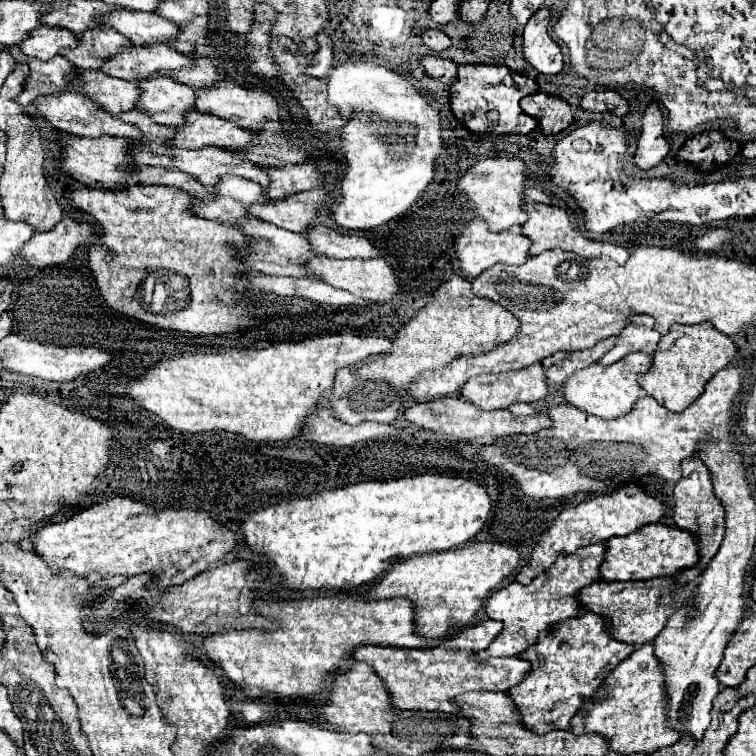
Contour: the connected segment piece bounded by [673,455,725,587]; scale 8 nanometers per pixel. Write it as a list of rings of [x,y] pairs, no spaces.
[[[687,457],[683,463],[683,477],[681,481],[675,485],[675,507],[673,507],[673,521],[679,529],[689,531],[695,539],[697,539],[697,553],[699,553],[699,561],[697,565],[679,571],[677,575],[673,575],[673,581],[677,581],[677,585],[689,585],[693,583],[703,569],[707,567],[709,559],[713,559],[713,555],[719,551],[719,545],[723,541],[723,533],[725,533],[725,511],[719,505],[717,497],[713,495],[713,483],[709,477],[709,471],[705,469],[703,461],[699,461],[699,457]]]

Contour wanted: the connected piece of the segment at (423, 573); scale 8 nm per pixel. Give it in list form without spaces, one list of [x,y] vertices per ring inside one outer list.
[[[475,543],[463,549],[415,555],[397,561],[369,591],[369,599],[409,599],[415,607],[415,631],[427,639],[441,639],[447,637],[451,627],[459,629],[471,625],[471,619],[477,617],[485,597],[517,569],[519,561],[517,549],[505,543]]]

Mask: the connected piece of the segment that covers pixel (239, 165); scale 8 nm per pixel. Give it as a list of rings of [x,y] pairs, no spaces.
[[[205,147],[205,149],[173,149],[171,157],[175,161],[175,169],[195,177],[201,185],[213,185],[217,177],[225,173],[233,173],[237,177],[255,181],[259,185],[269,185],[265,177],[265,169],[251,163],[243,153],[233,153],[221,147]]]

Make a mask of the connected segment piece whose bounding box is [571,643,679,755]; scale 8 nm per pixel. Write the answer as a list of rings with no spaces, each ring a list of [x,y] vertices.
[[[645,643],[641,649],[635,649],[617,669],[613,669],[603,685],[597,689],[597,693],[589,699],[583,701],[581,709],[575,713],[571,719],[571,733],[575,735],[585,735],[585,733],[597,733],[603,735],[609,743],[609,751],[615,753],[655,753],[661,747],[669,747],[677,743],[677,733],[673,729],[665,729],[665,691],[663,691],[663,677],[661,677],[661,667],[657,667],[657,657],[653,653],[653,645]]]

